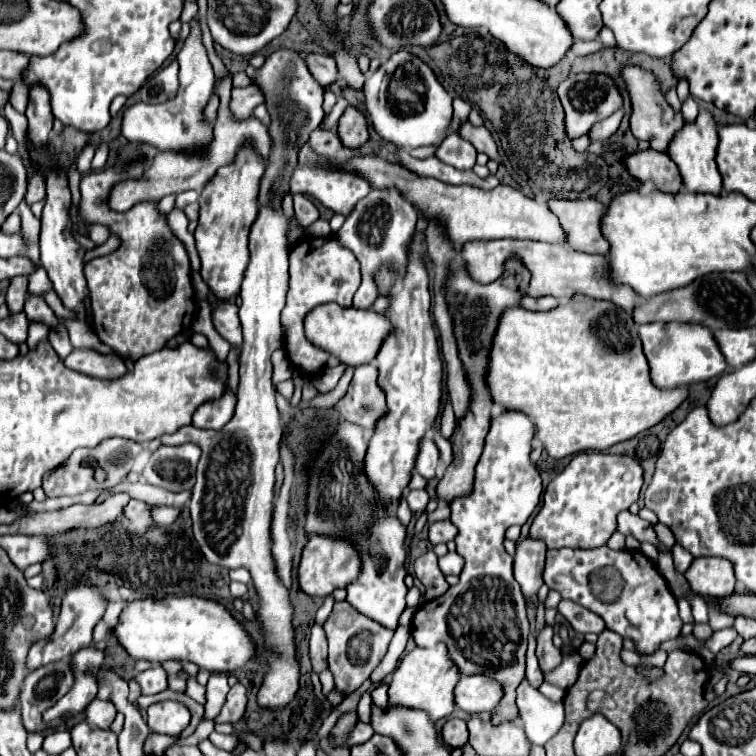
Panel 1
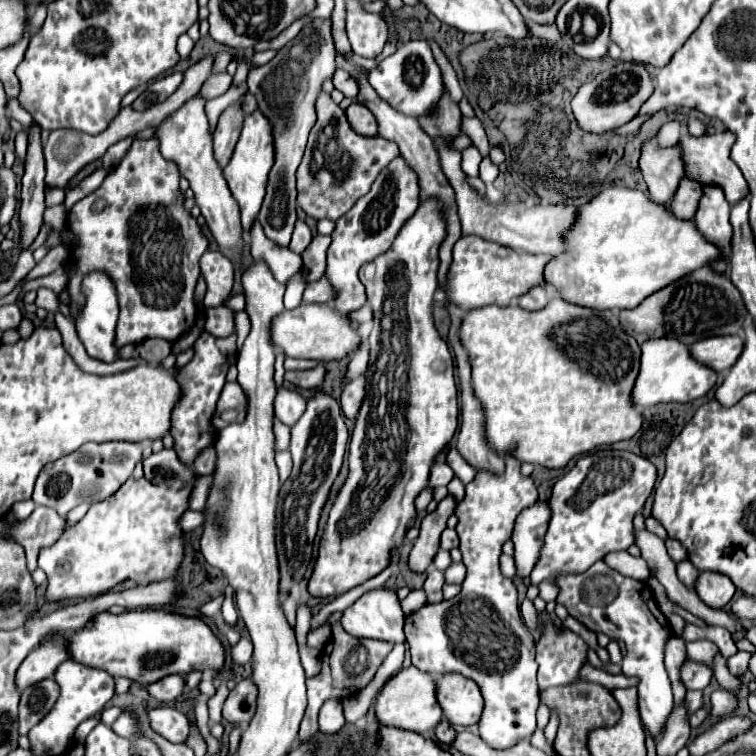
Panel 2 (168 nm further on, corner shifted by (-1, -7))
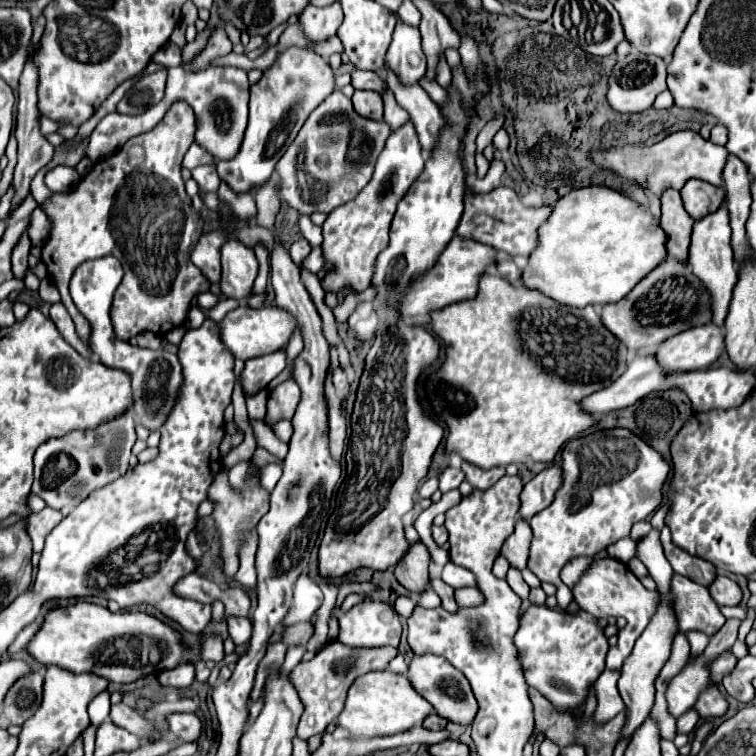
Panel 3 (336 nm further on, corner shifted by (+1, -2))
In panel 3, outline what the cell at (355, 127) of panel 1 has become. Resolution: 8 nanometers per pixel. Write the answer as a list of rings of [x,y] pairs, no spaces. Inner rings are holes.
[[[355,91],[353,97],[353,107],[361,117],[379,121],[383,119],[383,101],[377,91]]]

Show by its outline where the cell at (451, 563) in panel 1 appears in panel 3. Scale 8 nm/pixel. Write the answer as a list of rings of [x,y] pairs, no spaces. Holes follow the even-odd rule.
[[[449,561],[445,567],[443,567],[443,575],[441,579],[451,585],[451,587],[475,587],[475,577],[471,575],[471,571],[467,571],[465,567],[459,567],[455,565],[453,561]]]

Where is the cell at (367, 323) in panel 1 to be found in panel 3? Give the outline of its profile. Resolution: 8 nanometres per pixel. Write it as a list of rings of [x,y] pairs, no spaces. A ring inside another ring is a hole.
[[[239,305],[231,313],[227,313],[227,317],[219,323],[219,327],[221,327],[221,341],[227,345],[227,349],[231,349],[231,353],[237,359],[243,359],[243,361],[285,349],[293,333],[301,331],[295,317],[291,317],[291,313],[287,313],[285,309],[279,309],[277,305],[263,305],[261,309]]]

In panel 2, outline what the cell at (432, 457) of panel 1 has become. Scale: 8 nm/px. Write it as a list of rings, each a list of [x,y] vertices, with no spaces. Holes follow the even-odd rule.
[[[435,462],[433,464],[433,470],[431,470],[431,478],[429,478],[429,486],[437,488],[437,486],[447,486],[451,480],[453,480],[455,472],[447,466],[447,464],[439,464]]]

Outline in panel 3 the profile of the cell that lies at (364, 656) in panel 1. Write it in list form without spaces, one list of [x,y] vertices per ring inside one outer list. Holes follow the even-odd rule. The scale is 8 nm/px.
[[[339,641],[327,643],[311,661],[301,661],[291,671],[291,681],[305,705],[303,717],[297,727],[299,739],[309,739],[313,735],[321,735],[325,727],[339,717],[343,711],[343,701],[347,697],[347,689],[353,681],[369,671],[387,669],[387,663],[397,655],[395,647],[379,647],[379,649],[349,649]]]

